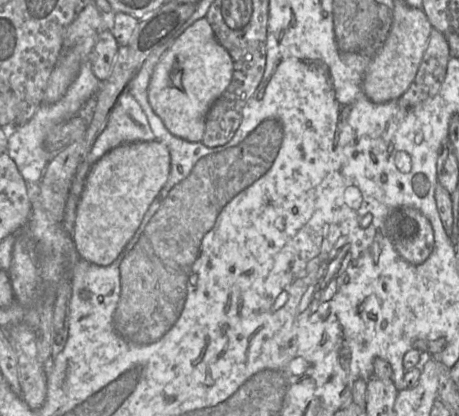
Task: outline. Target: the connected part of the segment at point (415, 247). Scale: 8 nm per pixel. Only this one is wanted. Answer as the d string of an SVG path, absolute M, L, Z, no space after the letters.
M408 206L395 208L386 219L386 230L398 254L410 264L422 264L430 256L433 229L420 211Z

